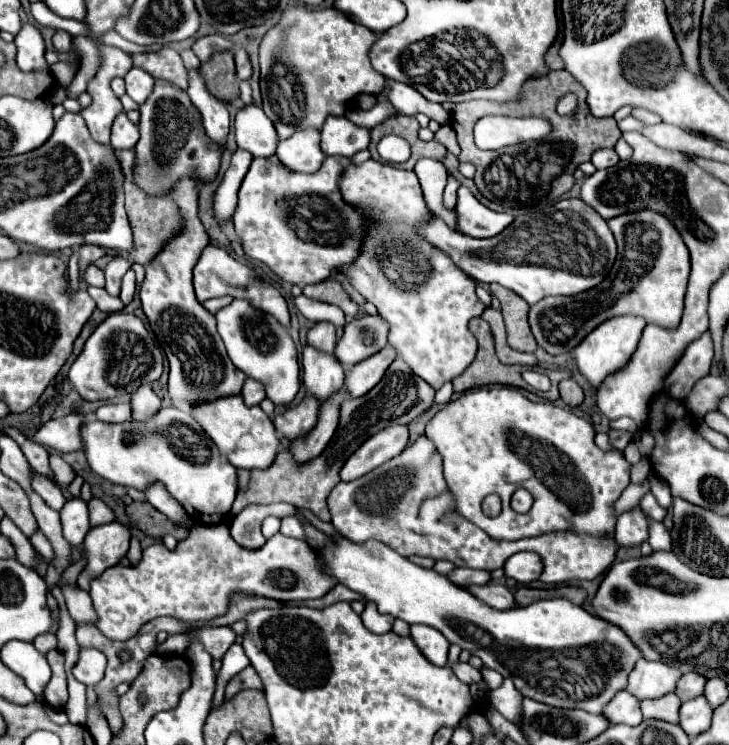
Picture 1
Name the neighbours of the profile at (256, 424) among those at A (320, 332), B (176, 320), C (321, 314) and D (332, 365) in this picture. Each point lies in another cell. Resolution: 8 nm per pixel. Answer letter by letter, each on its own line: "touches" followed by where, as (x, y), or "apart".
A: apart
B: touches (213, 400)
C: apart
D: apart

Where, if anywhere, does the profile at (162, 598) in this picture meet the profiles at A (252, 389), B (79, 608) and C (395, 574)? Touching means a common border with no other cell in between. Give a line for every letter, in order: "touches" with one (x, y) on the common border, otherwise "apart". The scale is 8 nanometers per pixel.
A: apart
B: touches (93, 607)
C: touches (322, 569)

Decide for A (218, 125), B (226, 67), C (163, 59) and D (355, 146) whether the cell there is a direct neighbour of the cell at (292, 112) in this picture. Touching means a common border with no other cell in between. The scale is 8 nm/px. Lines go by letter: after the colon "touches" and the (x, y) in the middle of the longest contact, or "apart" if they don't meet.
A: apart
B: apart
C: apart
D: touches (328, 115)

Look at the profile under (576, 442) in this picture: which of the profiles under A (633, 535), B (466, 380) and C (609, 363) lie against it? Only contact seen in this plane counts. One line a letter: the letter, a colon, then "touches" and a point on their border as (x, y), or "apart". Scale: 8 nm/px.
A: touches (615, 527)
B: touches (492, 384)
C: apart

